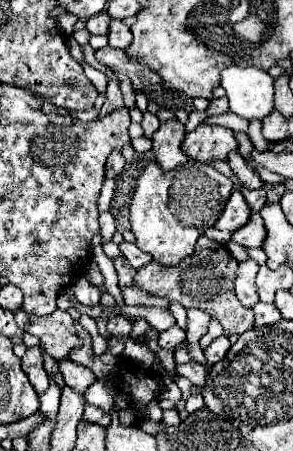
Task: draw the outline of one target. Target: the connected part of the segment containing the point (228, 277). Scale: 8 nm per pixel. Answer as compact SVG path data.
M202 236L196 242L194 254L184 258L178 266L168 268L158 262L148 262L136 272L134 284L152 296L166 298L168 302L180 302L184 308L204 310L212 318L220 320L226 336L238 336L254 328L254 318L252 318L252 310L244 308L234 294L236 270L238 270L238 262L230 256L228 248L224 244L218 244Z

